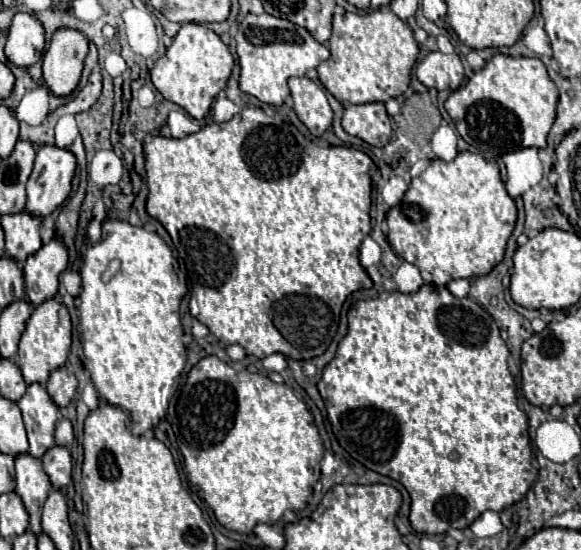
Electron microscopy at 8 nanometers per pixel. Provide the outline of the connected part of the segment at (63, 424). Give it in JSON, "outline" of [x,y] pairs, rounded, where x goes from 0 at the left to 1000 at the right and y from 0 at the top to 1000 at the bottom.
{"outline":[[[107,762],[100,773],[96,773],[96,809],[107,809],[107,813],[120,813],[124,809],[124,769],[117,762]]]}

